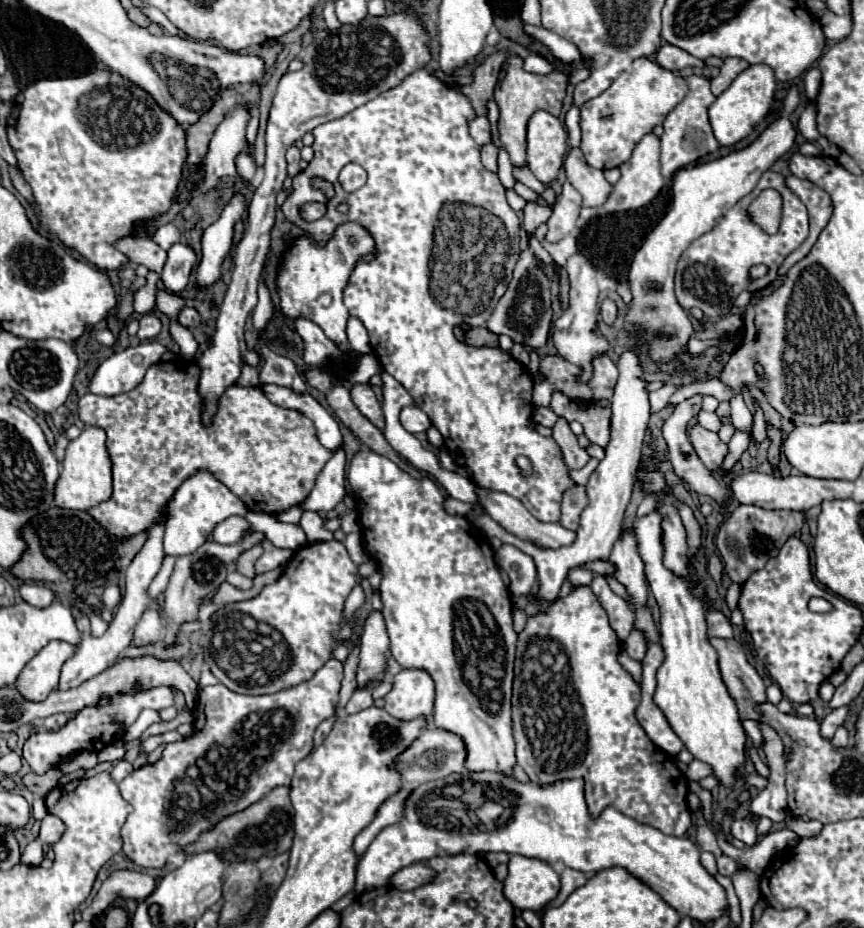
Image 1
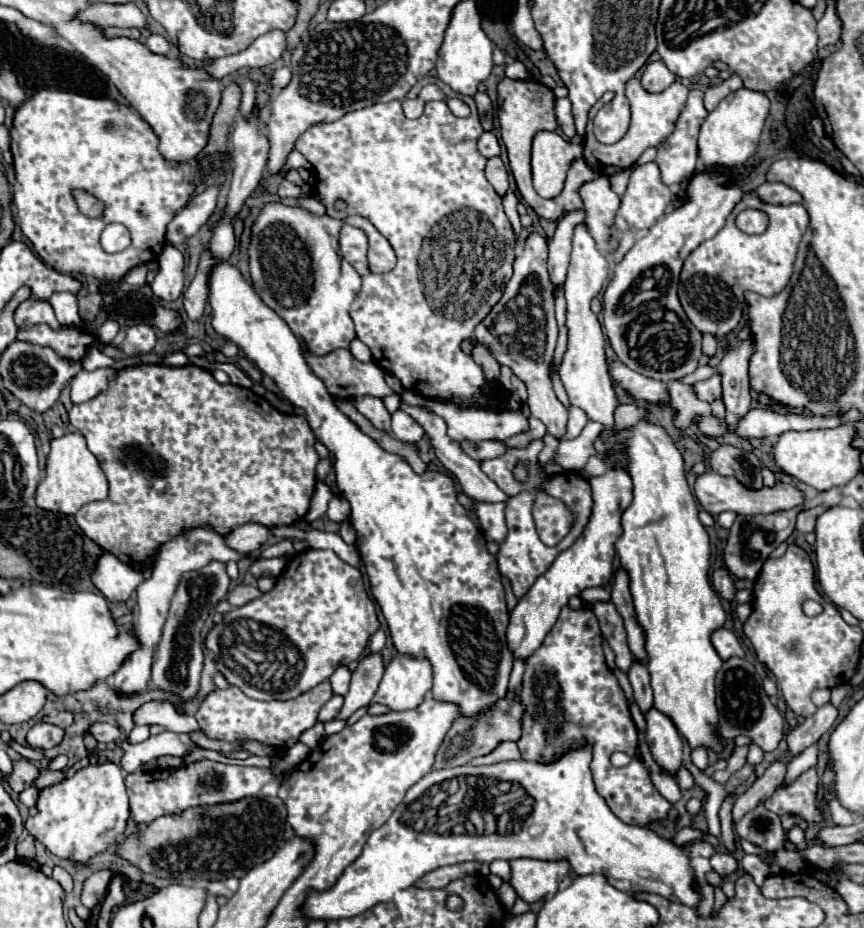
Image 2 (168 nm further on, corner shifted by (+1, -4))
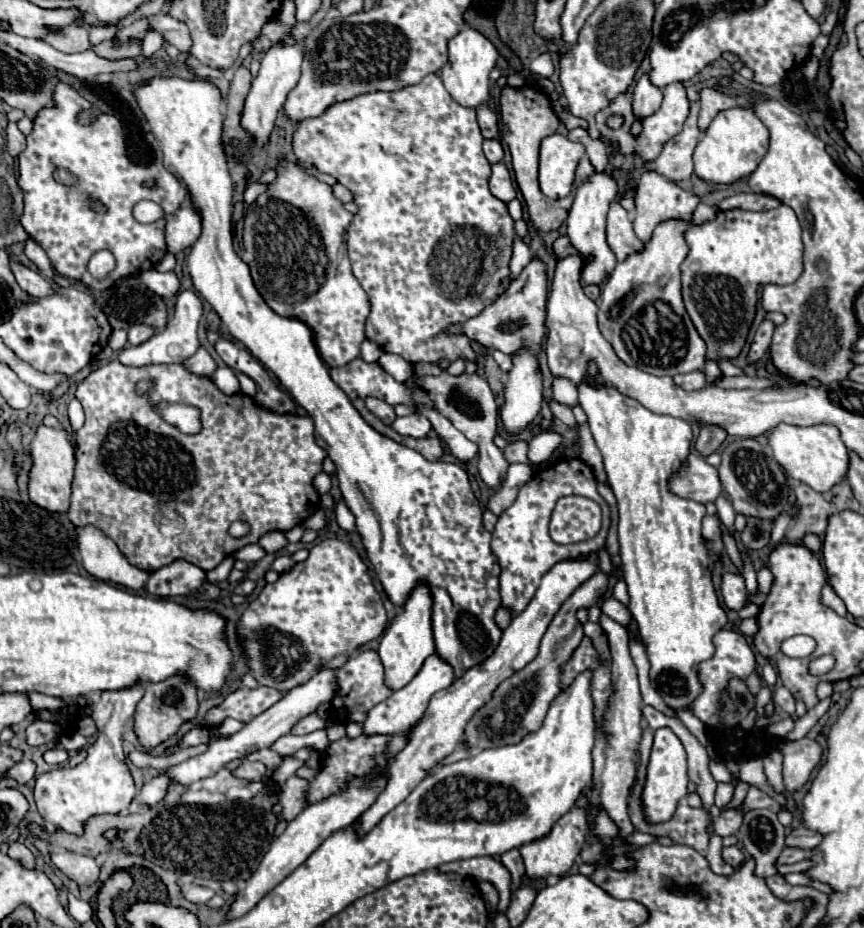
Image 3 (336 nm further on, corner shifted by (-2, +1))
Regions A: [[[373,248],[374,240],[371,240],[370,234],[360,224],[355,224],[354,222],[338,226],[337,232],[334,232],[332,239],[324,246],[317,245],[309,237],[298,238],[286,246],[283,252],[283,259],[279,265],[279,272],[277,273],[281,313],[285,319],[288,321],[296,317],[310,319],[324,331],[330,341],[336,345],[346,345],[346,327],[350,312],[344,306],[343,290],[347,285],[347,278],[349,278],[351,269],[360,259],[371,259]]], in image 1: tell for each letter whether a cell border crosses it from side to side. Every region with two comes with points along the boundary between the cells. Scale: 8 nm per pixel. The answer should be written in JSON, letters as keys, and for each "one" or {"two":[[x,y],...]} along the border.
{"A":"one"}

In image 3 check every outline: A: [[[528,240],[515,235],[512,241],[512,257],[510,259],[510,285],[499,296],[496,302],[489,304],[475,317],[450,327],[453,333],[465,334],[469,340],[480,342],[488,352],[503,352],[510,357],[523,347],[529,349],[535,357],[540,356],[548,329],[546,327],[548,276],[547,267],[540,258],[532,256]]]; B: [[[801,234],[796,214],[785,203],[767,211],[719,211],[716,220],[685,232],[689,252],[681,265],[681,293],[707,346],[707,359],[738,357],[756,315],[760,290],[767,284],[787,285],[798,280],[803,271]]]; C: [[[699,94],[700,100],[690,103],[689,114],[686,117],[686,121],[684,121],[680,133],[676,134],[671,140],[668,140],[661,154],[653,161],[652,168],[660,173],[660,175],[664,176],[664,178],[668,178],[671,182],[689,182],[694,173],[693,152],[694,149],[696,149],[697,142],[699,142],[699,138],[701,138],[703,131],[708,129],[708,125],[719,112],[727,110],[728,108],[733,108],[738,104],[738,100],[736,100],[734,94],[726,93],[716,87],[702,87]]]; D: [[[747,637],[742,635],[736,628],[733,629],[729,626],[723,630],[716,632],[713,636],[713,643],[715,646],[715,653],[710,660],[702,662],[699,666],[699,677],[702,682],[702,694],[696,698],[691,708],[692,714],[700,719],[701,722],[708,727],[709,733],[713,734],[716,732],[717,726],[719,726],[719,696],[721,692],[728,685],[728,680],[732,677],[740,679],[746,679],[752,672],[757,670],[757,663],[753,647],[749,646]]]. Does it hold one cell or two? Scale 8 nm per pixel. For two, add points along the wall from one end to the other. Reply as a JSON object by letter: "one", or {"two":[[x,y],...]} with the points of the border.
{"A":{"two":[[532,256],[516,277],[511,280]]},"B":"one","C":{"two":[[699,100],[700,107],[697,125],[702,131]]},"D":"one"}

